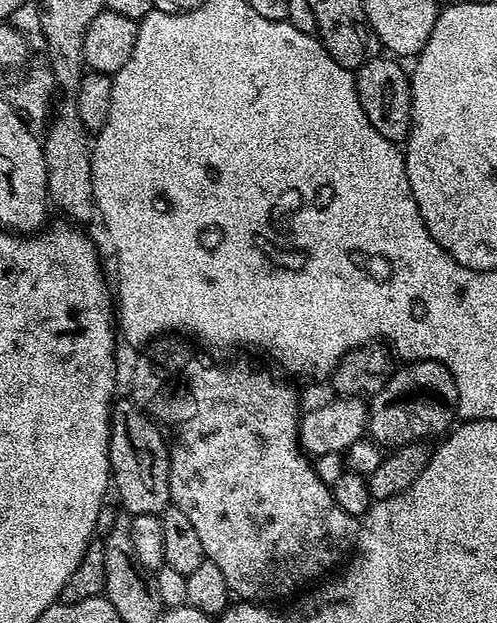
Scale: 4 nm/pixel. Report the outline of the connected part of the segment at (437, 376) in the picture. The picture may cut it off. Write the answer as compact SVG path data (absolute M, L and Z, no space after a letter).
M411 361L394 368L385 385L367 405L368 436L382 447L428 442L429 437L440 438L450 432L457 420L455 379L438 361Z

